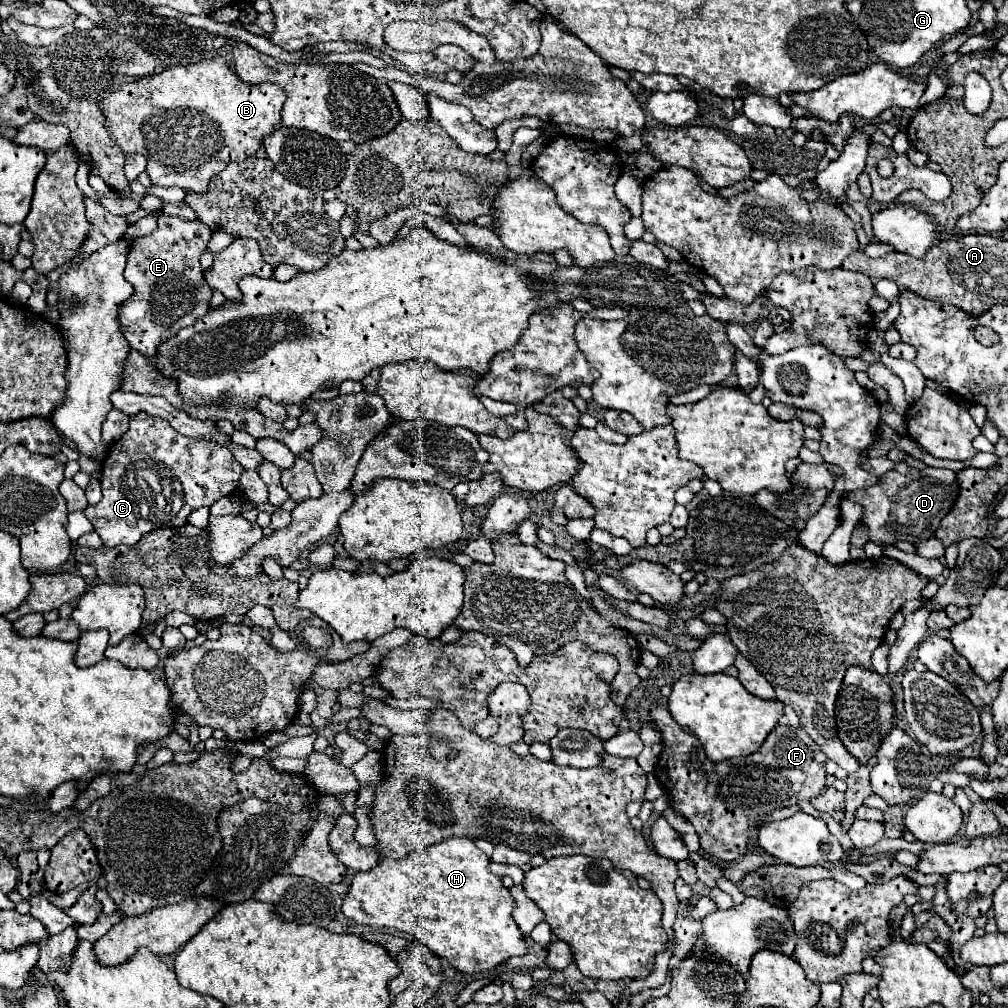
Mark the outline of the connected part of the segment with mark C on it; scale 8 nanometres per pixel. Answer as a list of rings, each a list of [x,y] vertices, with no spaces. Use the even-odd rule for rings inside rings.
[[[136,413],[130,417],[128,431],[122,435],[122,439],[118,439],[118,443],[110,445],[110,451],[102,463],[102,501],[98,505],[90,505],[84,513],[94,525],[94,531],[102,537],[104,547],[134,545],[142,535],[154,529],[182,527],[194,509],[202,505],[210,507],[220,497],[234,493],[242,473],[242,465],[232,457],[228,447],[208,443],[208,439],[190,439],[172,429],[166,419]]]

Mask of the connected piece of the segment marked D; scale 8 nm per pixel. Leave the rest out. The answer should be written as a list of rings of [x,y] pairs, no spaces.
[[[926,467],[922,471],[912,469],[908,475],[888,471],[886,475],[880,477],[876,485],[852,491],[844,497],[864,507],[862,521],[870,529],[870,541],[876,541],[880,545],[894,541],[918,543],[932,537],[940,521],[954,507],[954,501],[958,497],[958,483],[956,473],[948,469],[932,469],[932,467]]]

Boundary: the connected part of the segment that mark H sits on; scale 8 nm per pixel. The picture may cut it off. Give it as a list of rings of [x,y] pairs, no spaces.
[[[452,837],[452,839],[446,839],[438,845],[432,845],[432,847],[426,847],[422,851],[414,851],[410,855],[406,855],[404,859],[380,859],[378,865],[372,869],[372,871],[360,871],[360,873],[354,873],[354,879],[352,879],[352,885],[350,885],[350,891],[346,893],[344,897],[344,905],[342,905],[342,913],[356,921],[356,923],[362,923],[362,925],[372,925],[372,927],[390,927],[390,929],[398,929],[398,931],[404,931],[404,933],[412,933],[416,939],[420,939],[424,945],[430,947],[432,953],[444,957],[454,969],[462,971],[462,973],[486,973],[490,969],[494,969],[496,965],[504,963],[506,959],[514,957],[514,955],[524,955],[526,953],[526,945],[524,945],[524,939],[520,935],[520,929],[516,925],[516,921],[512,919],[512,909],[514,909],[514,899],[510,895],[510,891],[502,885],[502,879],[498,875],[494,875],[490,869],[488,869],[488,863],[490,859],[484,855],[484,851],[480,851],[472,839],[468,837]]]

